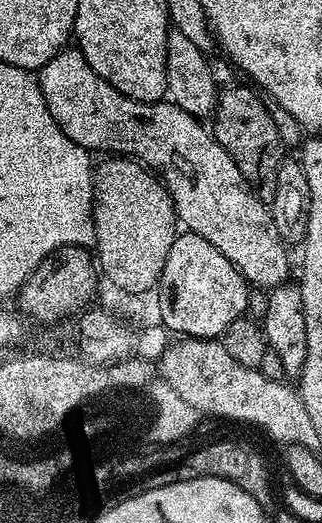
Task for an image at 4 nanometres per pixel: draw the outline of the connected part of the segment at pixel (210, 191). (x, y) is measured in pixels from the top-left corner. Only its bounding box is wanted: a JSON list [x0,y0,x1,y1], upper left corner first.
[36,46,290,290]

